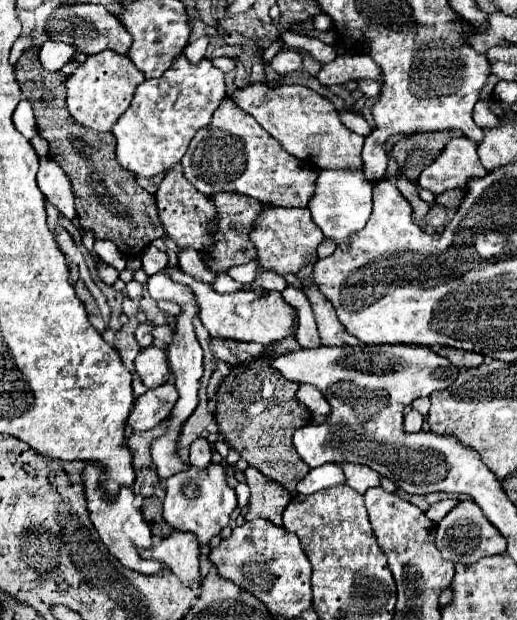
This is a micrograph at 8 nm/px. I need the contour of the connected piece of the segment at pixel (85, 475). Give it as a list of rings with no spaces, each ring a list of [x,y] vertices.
[[[88,464],[82,472],[82,482],[84,482],[84,492],[86,492],[86,506],[88,506],[88,512],[90,512],[90,520],[92,520],[94,528],[98,530],[98,534],[100,534],[100,540],[106,544],[110,554],[122,566],[126,566],[130,570],[136,570],[140,574],[158,574],[162,570],[160,564],[156,564],[152,560],[142,560],[138,556],[138,548],[150,548],[152,546],[152,534],[150,534],[150,528],[148,528],[146,520],[142,518],[140,508],[136,508],[136,504],[134,504],[132,488],[122,488],[116,502],[108,504],[104,500],[104,496],[100,496],[98,476],[100,476],[100,468],[96,464]]]

